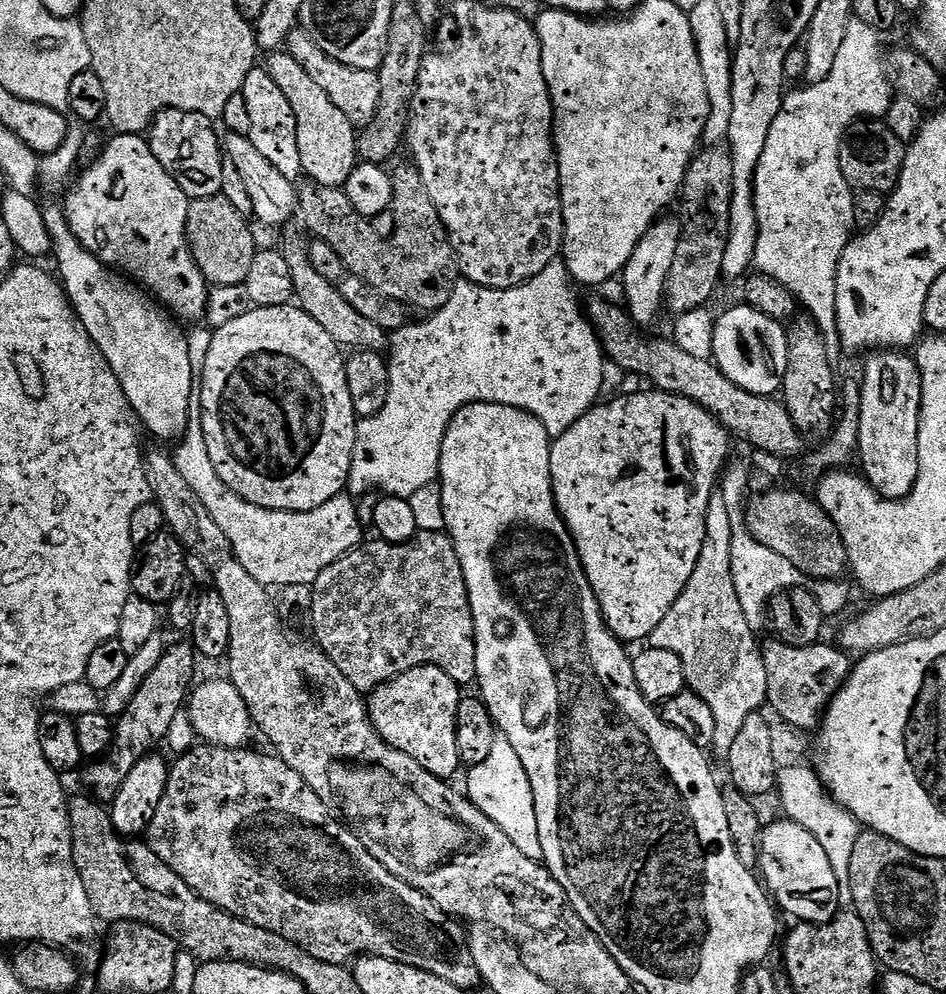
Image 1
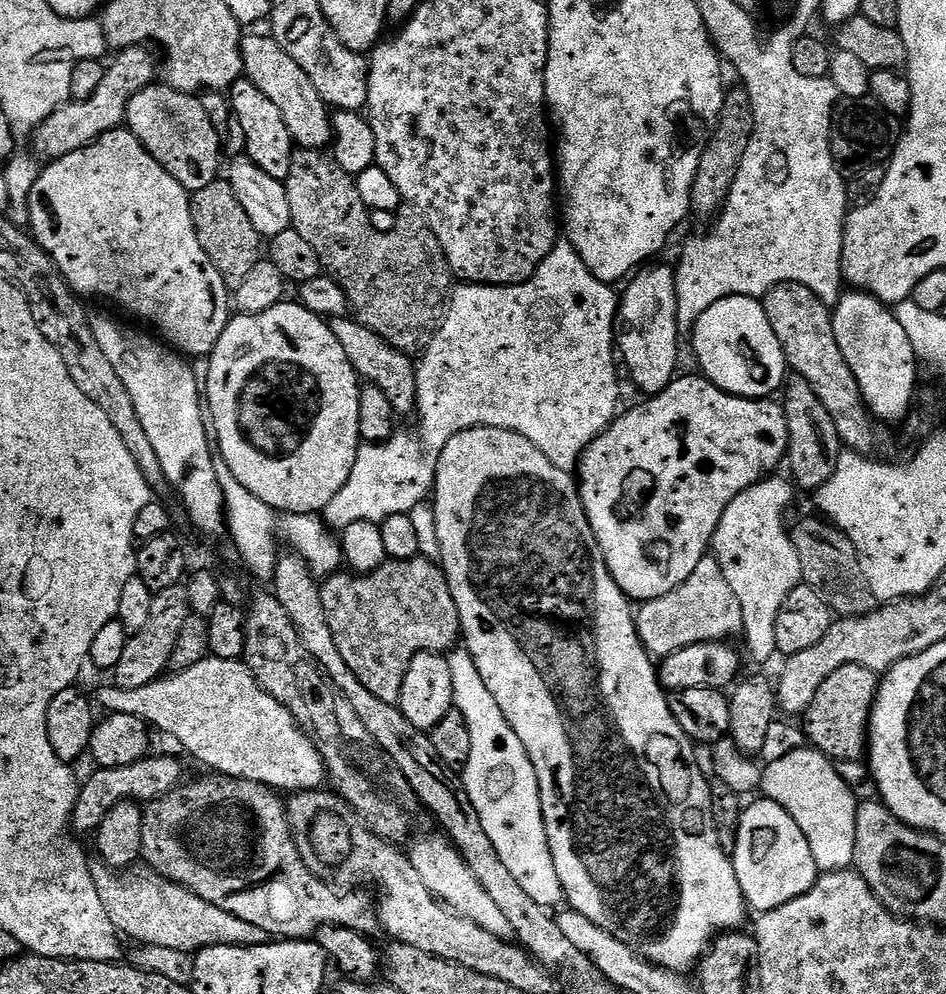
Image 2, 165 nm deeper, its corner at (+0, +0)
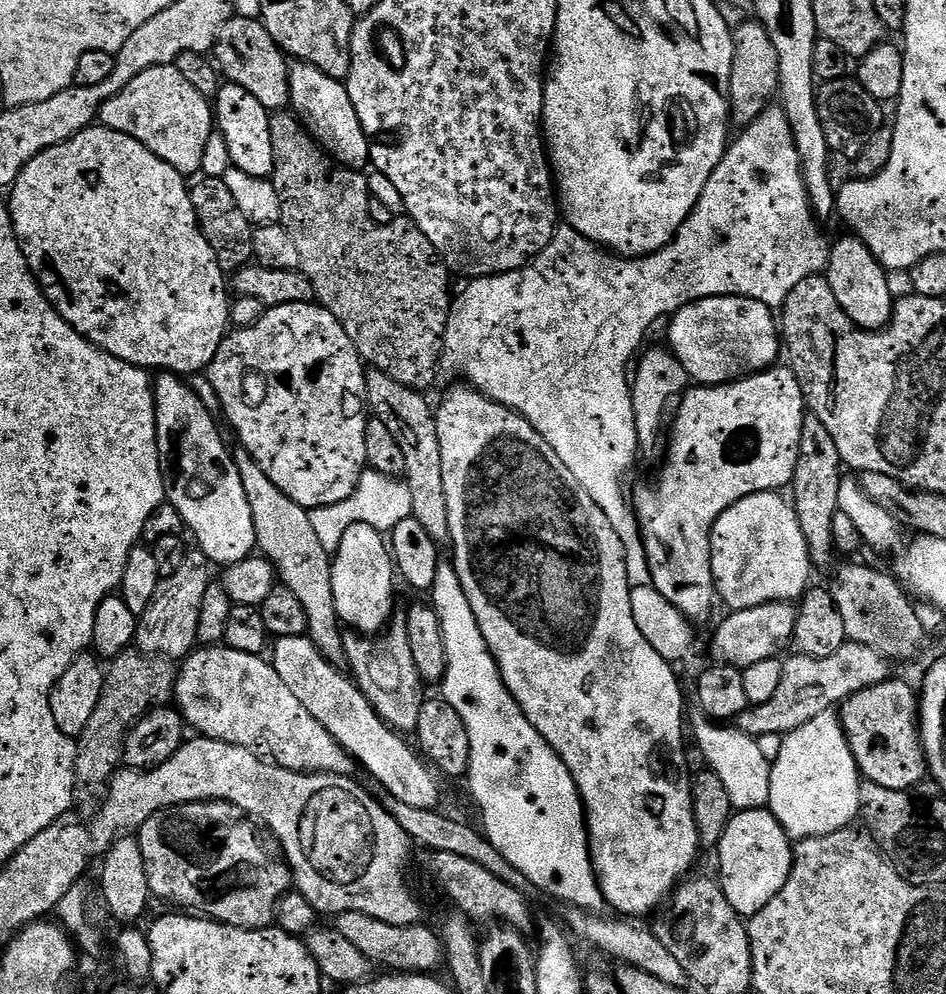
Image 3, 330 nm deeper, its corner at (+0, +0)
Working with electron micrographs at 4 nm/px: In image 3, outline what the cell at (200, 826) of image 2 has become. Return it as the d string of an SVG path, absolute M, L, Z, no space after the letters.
M205 800L203 804L179 804L177 808L165 808L163 812L154 814L140 827L138 839L142 846L142 862L146 862L146 878L148 879L148 891L153 897L165 900L168 904L177 904L180 910L195 910L199 915L216 920L220 924L229 924L235 928L254 928L264 930L273 923L276 914L276 903L282 899L293 887L292 869L288 867L284 859L280 843L271 832L258 826L257 821L251 816L245 816L244 811L238 806L227 804L221 800Z

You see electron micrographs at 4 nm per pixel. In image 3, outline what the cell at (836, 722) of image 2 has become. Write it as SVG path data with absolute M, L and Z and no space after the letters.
M889 678L881 684L855 692L839 705L838 715L857 770L867 783L886 786L886 790L906 792L915 789L915 784L926 776L926 761L918 735L918 696L906 681Z

